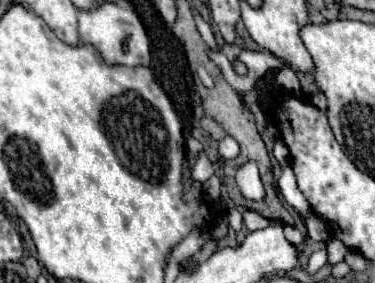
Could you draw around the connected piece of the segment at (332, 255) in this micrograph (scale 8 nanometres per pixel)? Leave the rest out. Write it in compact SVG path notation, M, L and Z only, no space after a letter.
M330 238L330 240L326 242L326 252L328 252L328 264L334 266L334 264L338 264L338 262L344 260L344 254L348 252L348 248L346 248L340 240Z

